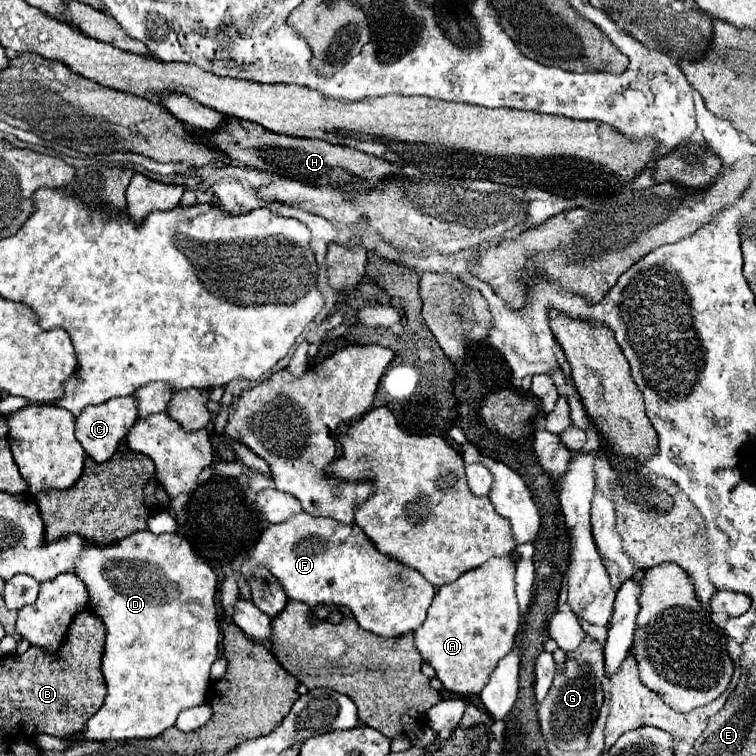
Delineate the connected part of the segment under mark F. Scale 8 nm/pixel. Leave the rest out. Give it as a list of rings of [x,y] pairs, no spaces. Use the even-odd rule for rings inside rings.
[[[298,513],[286,519],[284,523],[270,525],[262,531],[258,543],[254,545],[254,549],[248,553],[248,557],[240,567],[240,577],[248,581],[248,577],[256,571],[256,567],[266,567],[280,581],[288,599],[306,603],[308,607],[316,605],[348,607],[352,617],[362,629],[380,637],[400,637],[410,631],[416,631],[424,623],[426,611],[434,597],[434,585],[428,583],[418,569],[388,559],[388,555],[380,553],[356,523],[352,525],[336,523],[336,519],[312,517],[308,513]]]

